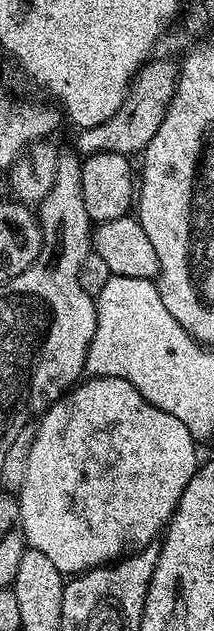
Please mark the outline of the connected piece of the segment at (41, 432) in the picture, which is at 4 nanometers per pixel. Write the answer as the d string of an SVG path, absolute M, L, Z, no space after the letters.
M88 377L77 382L76 386L71 388L70 393L61 395L55 403L49 403L48 410L39 416L36 423L34 445L30 445L30 461L26 461L26 477L18 489L22 530L24 530L27 546L46 553L46 558L65 577L75 577L92 570L93 567L111 564L129 553L139 551L147 543L153 542L167 528L168 520L175 513L186 485L190 485L190 477L194 477L196 472L198 466L196 447L198 443L193 439L190 429L186 429L186 425L182 425L178 417L170 417L170 413L162 413L162 409L147 403L142 393L138 393L138 389L130 385L130 381L122 377Z

